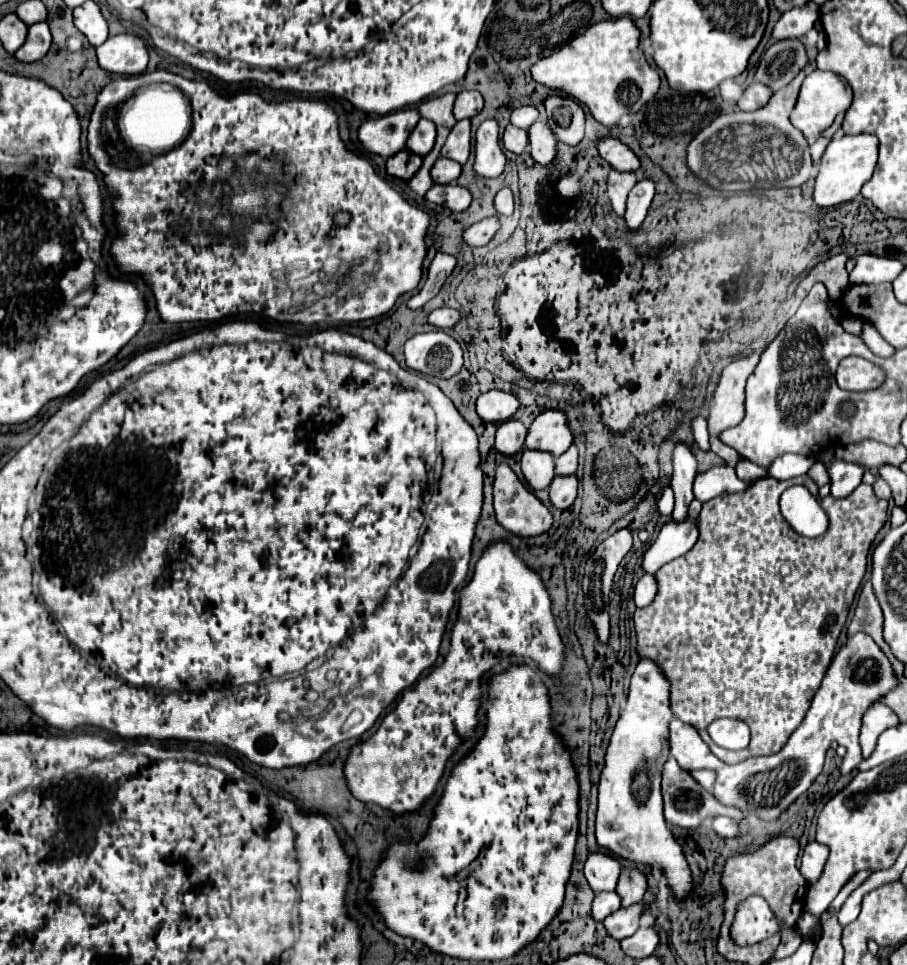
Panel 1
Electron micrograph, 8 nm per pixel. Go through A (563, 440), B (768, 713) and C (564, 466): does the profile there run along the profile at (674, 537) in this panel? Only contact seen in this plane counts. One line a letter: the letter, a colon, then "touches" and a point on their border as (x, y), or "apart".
A: apart
B: touches (691, 547)
C: apart

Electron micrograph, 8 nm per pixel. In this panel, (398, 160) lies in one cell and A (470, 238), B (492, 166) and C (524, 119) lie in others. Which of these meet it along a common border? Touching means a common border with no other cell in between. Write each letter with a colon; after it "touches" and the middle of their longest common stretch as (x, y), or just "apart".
A: apart
B: apart
C: apart

